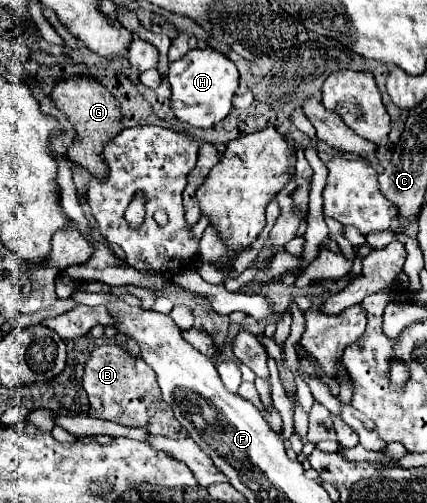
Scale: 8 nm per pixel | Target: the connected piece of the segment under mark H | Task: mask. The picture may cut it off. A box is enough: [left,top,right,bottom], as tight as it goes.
[167,47,239,127]

